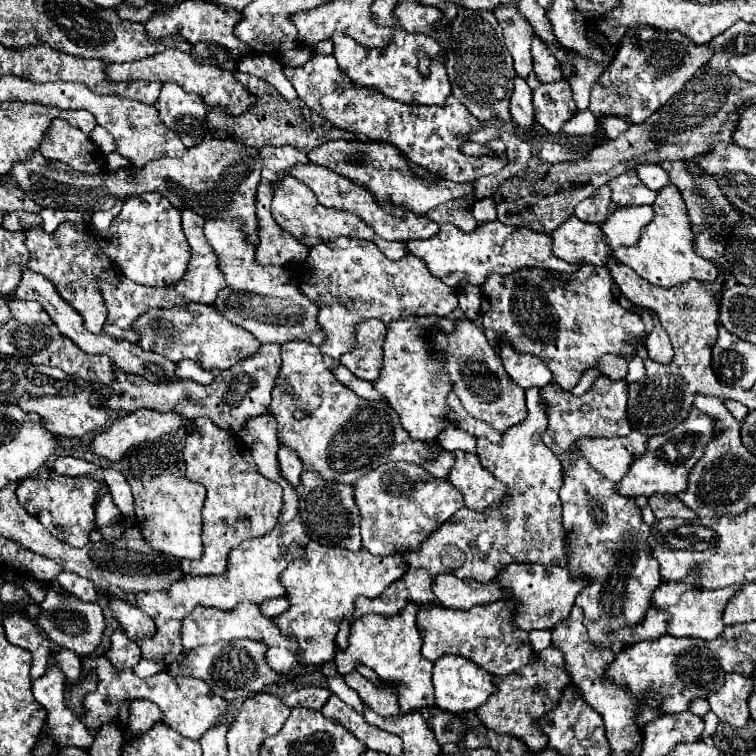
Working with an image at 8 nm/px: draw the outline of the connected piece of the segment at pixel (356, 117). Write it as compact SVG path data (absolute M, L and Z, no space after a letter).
M316 54L304 66L284 68L298 96L320 116L334 122L338 128L360 134L368 140L390 142L414 164L442 176L452 182L474 182L482 176L496 174L506 166L506 146L502 140L494 138L484 146L494 152L494 156L466 156L460 152L462 144L470 140L470 134L480 128L478 120L460 104L458 98L448 96L444 106L412 106L394 102L384 96L378 88L366 88L354 84L336 64L336 58Z

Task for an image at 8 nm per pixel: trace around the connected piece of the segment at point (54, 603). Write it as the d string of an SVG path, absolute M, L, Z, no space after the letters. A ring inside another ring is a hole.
M50 582L46 590L48 592L40 602L40 614L36 616L36 626L48 636L48 640L52 640L62 648L74 650L82 658L94 654L102 644L102 636L106 630L102 608L98 604L86 604L76 596L66 594L62 588L54 586L54 582Z

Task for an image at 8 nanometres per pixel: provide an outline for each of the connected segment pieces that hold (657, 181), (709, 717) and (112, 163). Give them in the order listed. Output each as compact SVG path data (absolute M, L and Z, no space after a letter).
M638 164L636 172L638 172L638 178L642 180L642 184L652 190L660 190L670 182L670 180L666 180L666 172L658 164Z
M708 712L708 714L703 716L703 721L705 726L700 740L711 737L716 732L719 718L713 712Z
M117 151L108 154L108 170L110 170L110 172L116 172L116 170L120 170L120 168L128 168L128 166L130 166L130 162L128 162L126 158L118 156Z

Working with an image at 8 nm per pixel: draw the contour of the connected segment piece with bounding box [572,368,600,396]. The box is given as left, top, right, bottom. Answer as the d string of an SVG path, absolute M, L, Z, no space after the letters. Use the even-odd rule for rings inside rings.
M590 368L590 370L586 370L586 372L582 374L582 378L580 378L580 382L572 388L572 394L574 394L574 396L586 394L586 392L592 388L594 380L598 380L598 376L600 376L600 370L598 370L598 368Z

